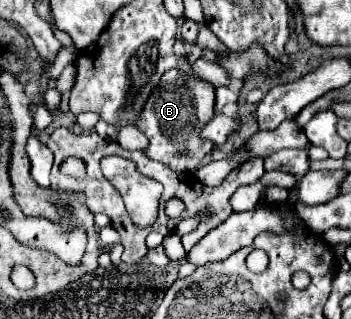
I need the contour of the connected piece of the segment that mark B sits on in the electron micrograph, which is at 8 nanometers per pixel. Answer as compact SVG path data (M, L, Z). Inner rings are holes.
M166 71L160 79L160 85L144 103L144 109L136 123L136 127L148 137L148 147L144 149L144 155L168 165L176 173L194 173L202 159L208 157L214 149L214 143L200 135L202 127L206 127L206 123L216 115L214 91L216 89L210 83L196 79L186 71Z

